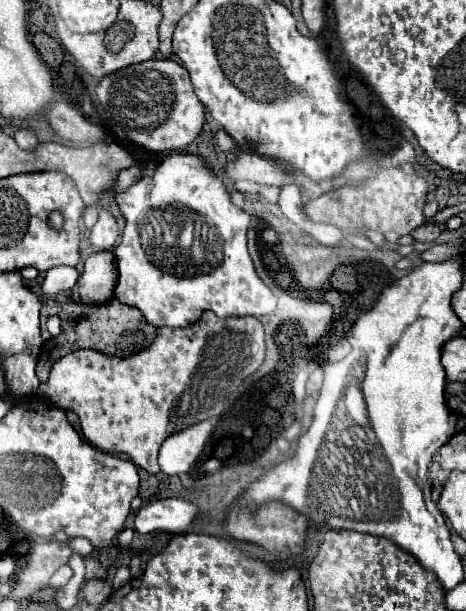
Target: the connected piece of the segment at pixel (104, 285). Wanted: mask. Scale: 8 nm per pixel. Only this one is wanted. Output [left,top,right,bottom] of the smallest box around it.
[59,252,117,304]

